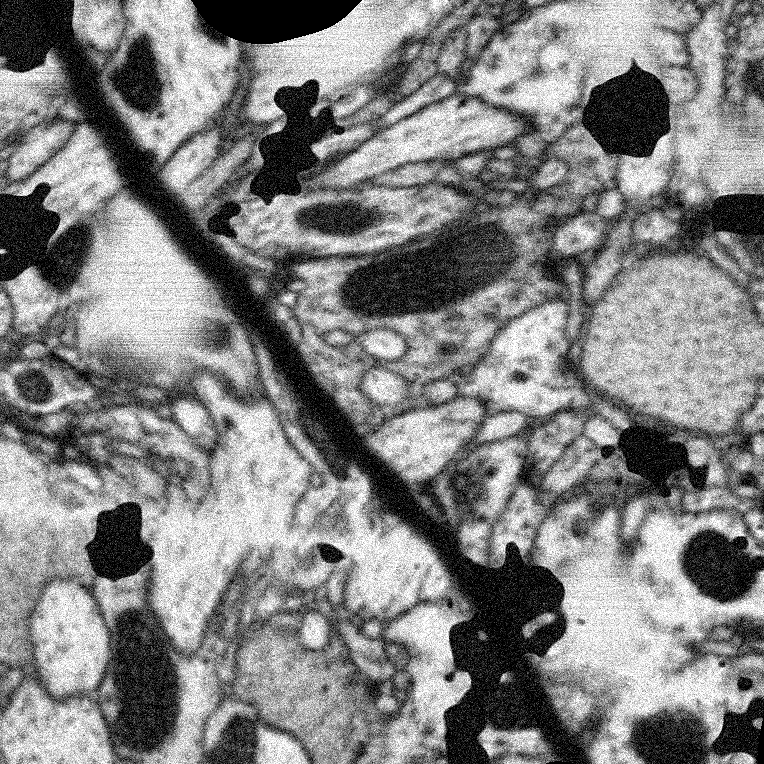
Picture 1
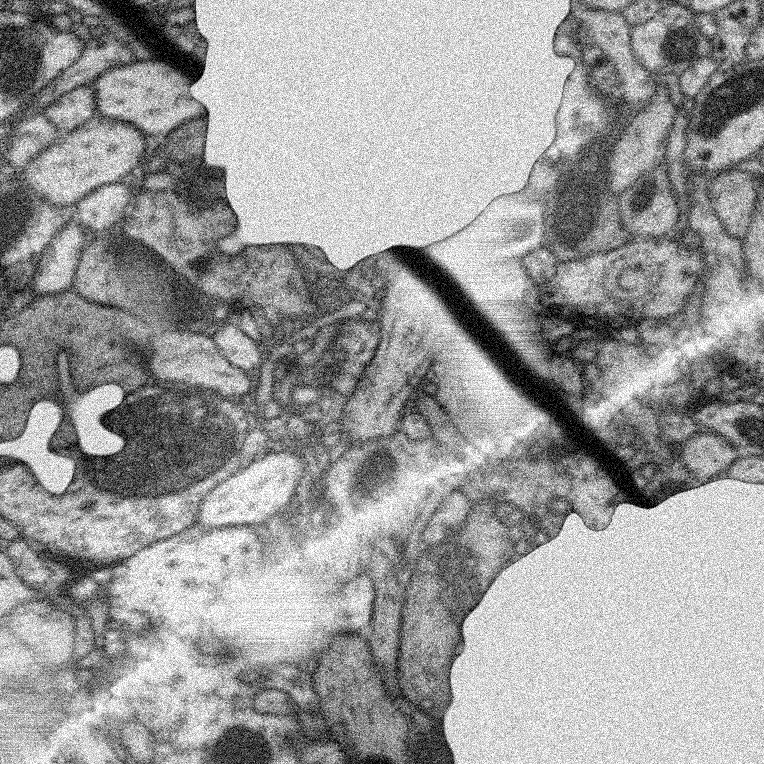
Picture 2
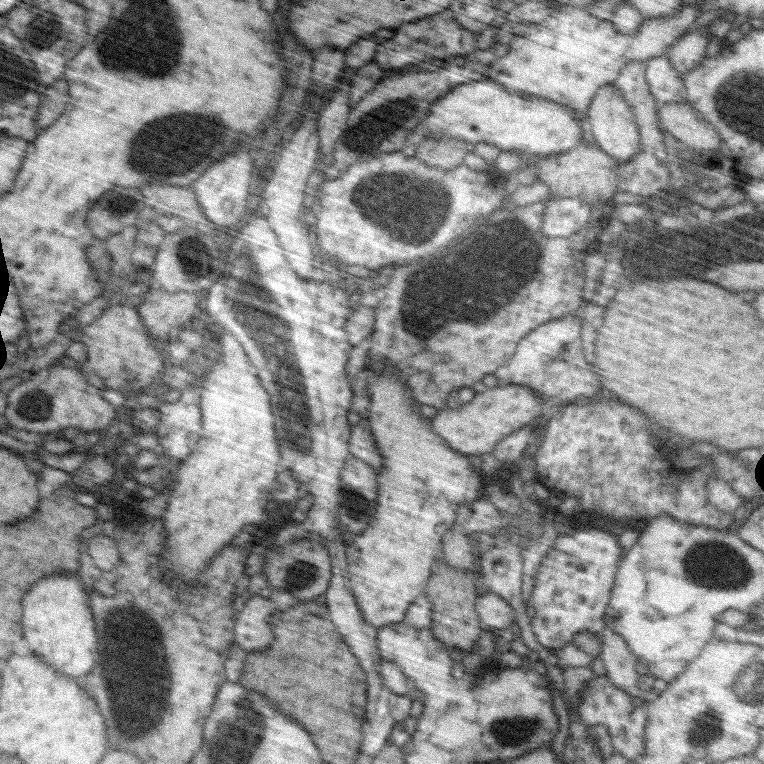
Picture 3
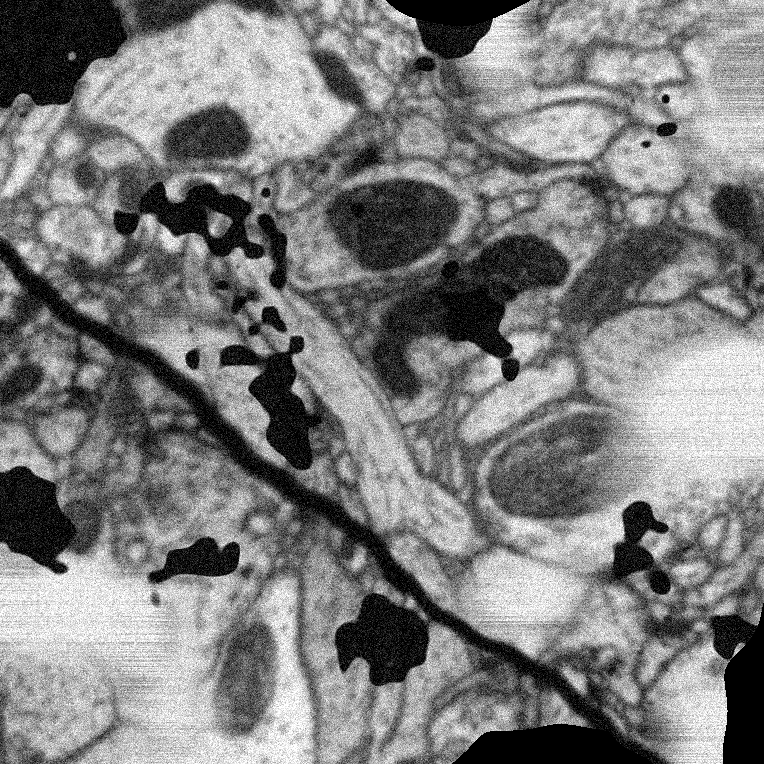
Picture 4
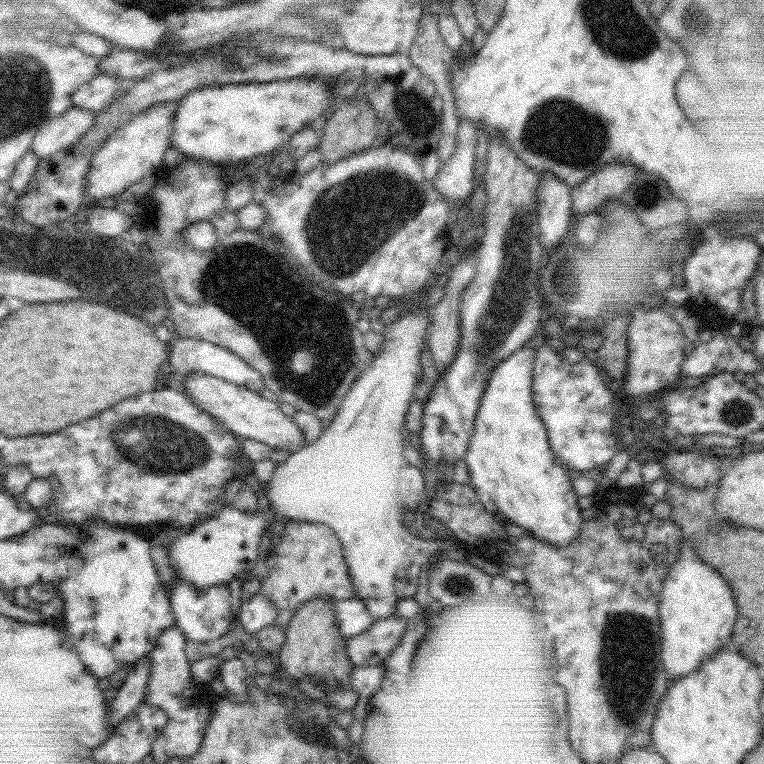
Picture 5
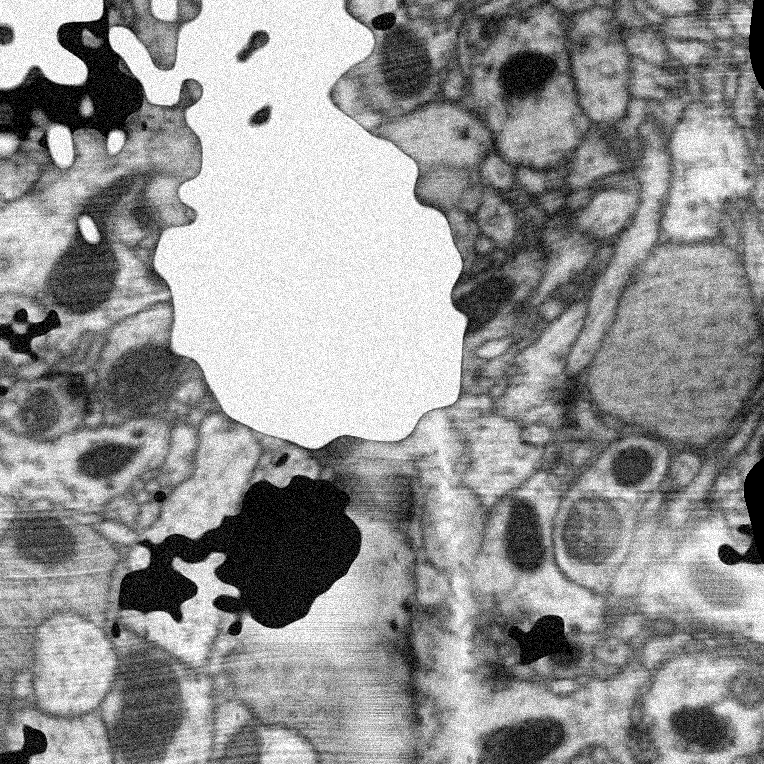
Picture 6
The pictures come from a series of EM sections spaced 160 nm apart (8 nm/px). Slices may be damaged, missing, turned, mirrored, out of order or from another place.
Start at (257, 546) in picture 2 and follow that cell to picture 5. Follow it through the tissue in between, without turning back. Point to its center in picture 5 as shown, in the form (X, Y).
(215, 553)

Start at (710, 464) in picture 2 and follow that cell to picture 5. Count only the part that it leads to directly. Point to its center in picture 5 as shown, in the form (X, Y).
(695, 470)

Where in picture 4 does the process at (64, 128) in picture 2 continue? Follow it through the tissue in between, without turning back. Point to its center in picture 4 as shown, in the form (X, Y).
(679, 99)

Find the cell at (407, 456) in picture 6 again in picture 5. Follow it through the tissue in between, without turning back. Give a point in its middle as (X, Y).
(246, 414)

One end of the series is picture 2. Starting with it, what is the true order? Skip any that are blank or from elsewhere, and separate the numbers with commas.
2, 4, 5, 3, 1, 6

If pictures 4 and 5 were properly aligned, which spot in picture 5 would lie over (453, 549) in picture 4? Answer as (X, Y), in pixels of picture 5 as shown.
(271, 520)

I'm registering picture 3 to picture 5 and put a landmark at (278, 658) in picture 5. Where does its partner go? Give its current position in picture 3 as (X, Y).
(485, 659)

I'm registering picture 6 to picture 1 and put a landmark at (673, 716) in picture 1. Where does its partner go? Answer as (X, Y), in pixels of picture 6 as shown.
(700, 712)

